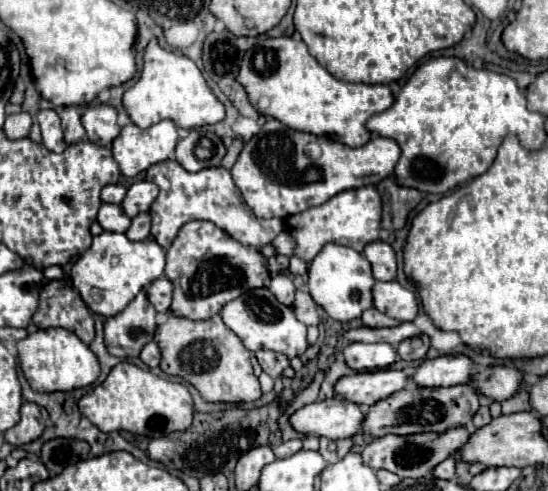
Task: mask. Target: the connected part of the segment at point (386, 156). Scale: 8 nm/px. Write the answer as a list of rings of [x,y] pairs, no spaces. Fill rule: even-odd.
[[[267,118],[259,134],[245,142],[239,160],[231,168],[231,174],[243,194],[245,204],[253,210],[257,218],[287,218],[311,206],[319,206],[343,190],[361,188],[369,184],[371,176],[387,178],[389,174],[393,174],[399,156],[401,148],[391,138],[375,136],[361,148],[349,148],[327,136],[297,132],[275,118]],[[307,142],[321,144],[321,158],[311,160],[305,154]]]

